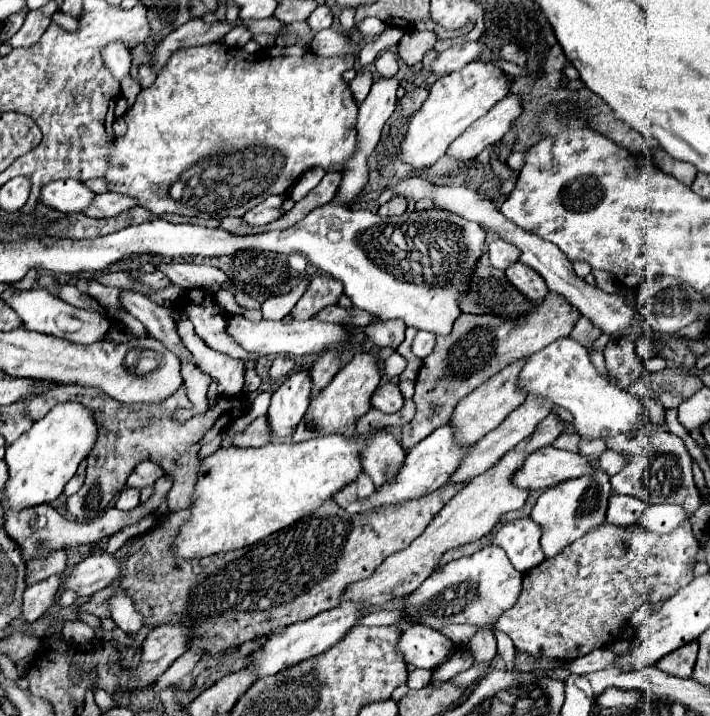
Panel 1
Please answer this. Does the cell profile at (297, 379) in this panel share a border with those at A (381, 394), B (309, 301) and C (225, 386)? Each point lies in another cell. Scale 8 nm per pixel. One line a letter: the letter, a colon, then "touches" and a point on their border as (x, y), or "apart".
A: apart
B: apart
C: apart

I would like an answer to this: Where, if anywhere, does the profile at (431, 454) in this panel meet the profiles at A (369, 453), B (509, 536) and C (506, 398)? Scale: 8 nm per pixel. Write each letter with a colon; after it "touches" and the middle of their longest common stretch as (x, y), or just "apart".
A: touches (396, 472)
B: apart
C: touches (456, 435)

